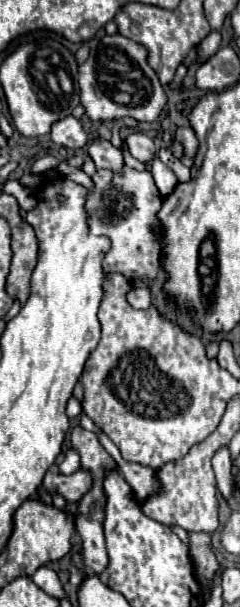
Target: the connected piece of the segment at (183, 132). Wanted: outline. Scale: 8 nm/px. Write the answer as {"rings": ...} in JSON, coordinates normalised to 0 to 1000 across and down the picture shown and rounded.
{"rings":[[[746,209],[746,213],[738,213],[729,229],[763,236],[763,242],[771,242],[771,255],[779,255],[779,259],[796,259],[796,262],[804,262],[804,259],[821,255],[829,232],[813,229],[813,216],[804,216],[796,209]]]}

